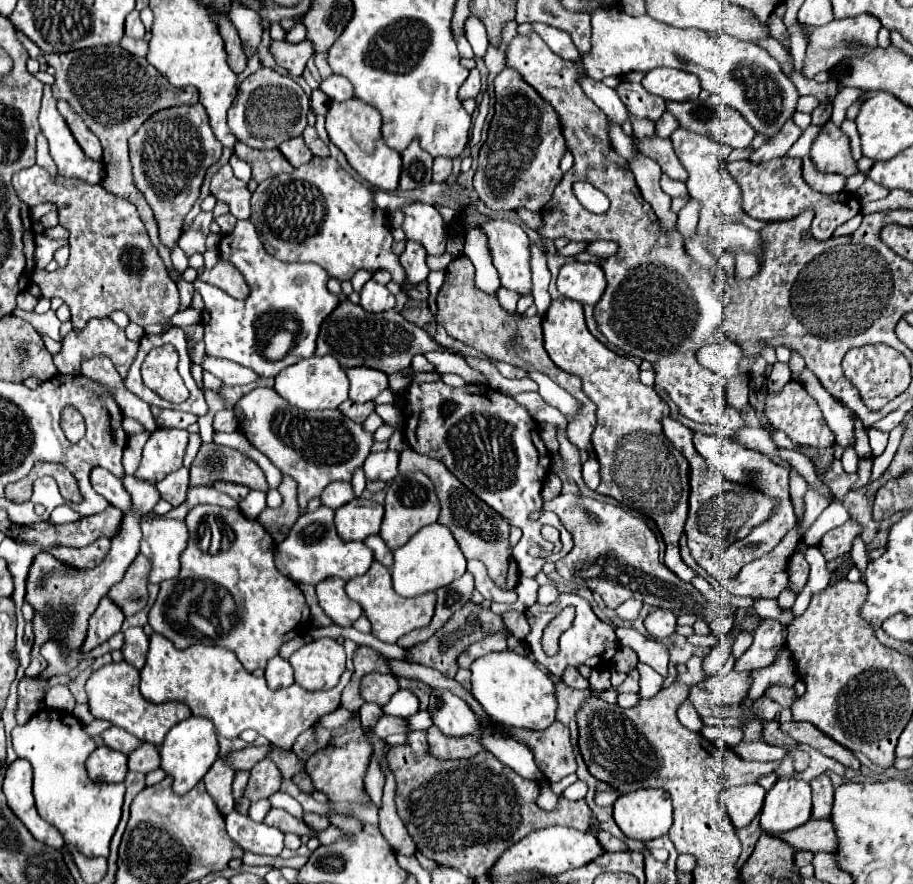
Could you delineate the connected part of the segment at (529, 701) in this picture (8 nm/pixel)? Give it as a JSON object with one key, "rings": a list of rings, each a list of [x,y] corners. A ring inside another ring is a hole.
{"rings":[[[511,650],[491,652],[477,658],[471,664],[471,684],[473,696],[493,716],[499,724],[527,728],[527,730],[545,730],[555,722],[557,698],[551,678],[529,658],[519,656]]]}

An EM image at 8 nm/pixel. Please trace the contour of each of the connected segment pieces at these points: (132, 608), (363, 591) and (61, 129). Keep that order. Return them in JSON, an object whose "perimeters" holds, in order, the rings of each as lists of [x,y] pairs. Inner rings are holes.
{"perimeters":[[[[139,554],[131,562],[123,580],[117,582],[109,590],[111,600],[115,600],[115,604],[119,604],[119,608],[125,612],[125,616],[131,616],[135,612],[143,610],[147,604],[147,568],[151,568],[151,562],[143,554]]],[[[373,562],[371,568],[363,576],[349,580],[345,590],[347,590],[347,596],[351,600],[361,604],[363,614],[371,620],[371,624],[373,624],[371,634],[377,636],[379,640],[387,642],[387,644],[395,644],[401,636],[409,634],[411,630],[427,626],[431,622],[431,618],[433,618],[435,600],[437,600],[435,592],[427,592],[427,594],[421,594],[421,596],[415,596],[415,598],[399,596],[393,590],[393,584],[391,584],[391,572],[379,562]]],[[[45,85],[39,112],[39,126],[41,132],[49,140],[51,158],[57,164],[57,170],[61,176],[71,176],[77,180],[87,180],[89,184],[101,182],[101,170],[103,164],[87,158],[73,138],[67,122],[57,112],[57,100],[53,97],[50,85]]]]}

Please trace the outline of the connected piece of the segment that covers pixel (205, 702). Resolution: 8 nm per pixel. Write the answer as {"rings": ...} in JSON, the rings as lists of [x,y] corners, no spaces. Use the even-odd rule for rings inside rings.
{"rings":[[[153,632],[149,640],[147,662],[141,668],[141,694],[145,700],[153,704],[181,700],[195,716],[213,720],[219,736],[237,738],[243,730],[253,728],[283,750],[291,750],[297,736],[311,728],[317,718],[339,708],[341,692],[351,680],[351,672],[343,672],[339,684],[331,690],[309,692],[299,684],[291,684],[283,690],[271,690],[265,678],[249,674],[231,650],[205,644],[193,644],[185,650],[177,650],[171,640],[157,632]]]}

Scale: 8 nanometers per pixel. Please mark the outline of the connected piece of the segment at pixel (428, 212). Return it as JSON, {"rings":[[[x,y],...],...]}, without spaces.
{"rings":[[[405,204],[401,208],[405,220],[403,220],[403,232],[407,240],[421,242],[429,254],[443,254],[445,242],[447,242],[447,226],[441,214],[431,204]]]}

